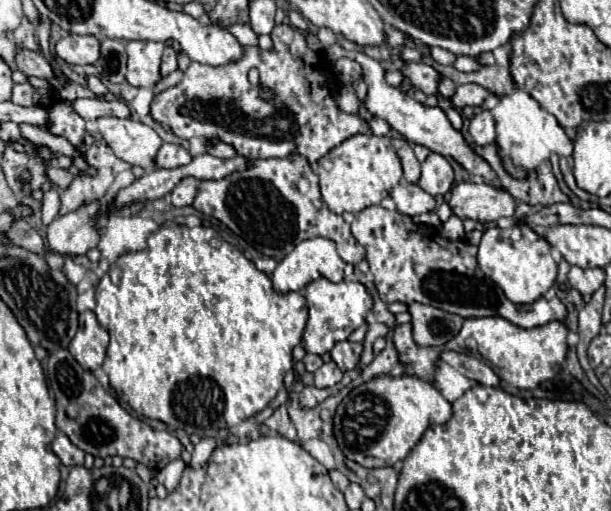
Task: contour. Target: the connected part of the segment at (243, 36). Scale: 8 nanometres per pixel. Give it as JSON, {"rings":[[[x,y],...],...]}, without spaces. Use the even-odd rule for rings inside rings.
{"rings":[[[231,23],[225,29],[231,31],[241,45],[257,45],[257,35],[255,35],[255,31],[251,31],[249,25],[245,25],[245,23]]]}

